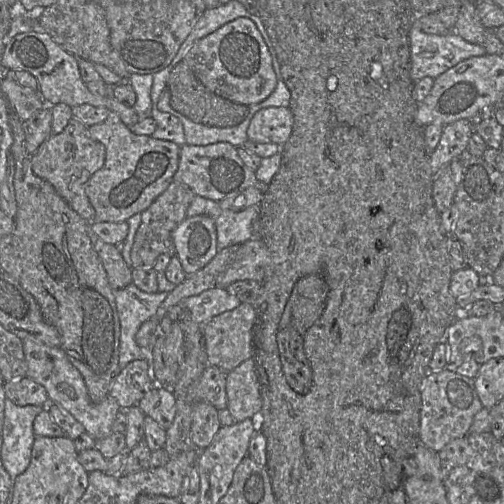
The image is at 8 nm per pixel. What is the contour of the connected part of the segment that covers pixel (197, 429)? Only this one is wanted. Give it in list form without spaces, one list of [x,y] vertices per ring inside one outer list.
[[[197,402],[192,408],[191,441],[195,448],[203,450],[212,442],[221,424],[218,410],[207,402]]]

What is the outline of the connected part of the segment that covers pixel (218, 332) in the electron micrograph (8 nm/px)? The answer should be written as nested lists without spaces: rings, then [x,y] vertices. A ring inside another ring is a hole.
[[[241,303],[235,309],[223,312],[201,325],[208,364],[230,372],[245,360],[253,357],[253,326],[256,317],[255,306]]]

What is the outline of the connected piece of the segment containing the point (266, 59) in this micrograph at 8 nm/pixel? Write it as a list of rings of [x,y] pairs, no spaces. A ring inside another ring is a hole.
[[[237,18],[197,40],[184,59],[209,91],[233,102],[250,105],[265,100],[277,85],[272,57],[255,23]]]

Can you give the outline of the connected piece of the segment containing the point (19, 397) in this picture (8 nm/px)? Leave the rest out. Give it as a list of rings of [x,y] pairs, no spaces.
[[[28,376],[5,382],[4,391],[6,397],[18,406],[46,407],[50,403],[46,389]]]

